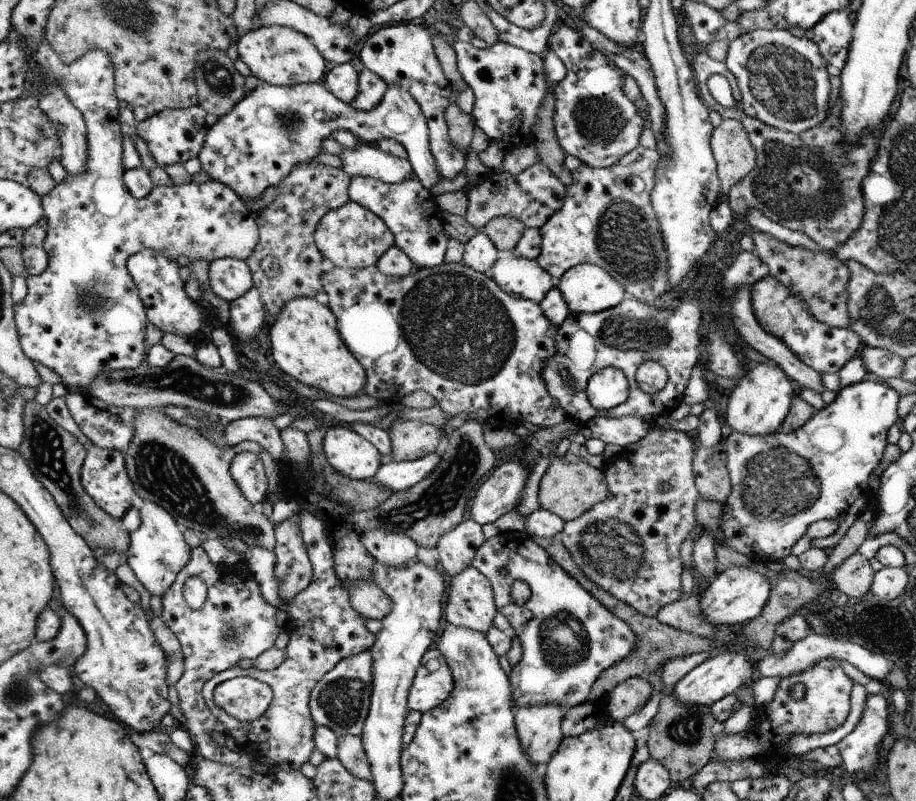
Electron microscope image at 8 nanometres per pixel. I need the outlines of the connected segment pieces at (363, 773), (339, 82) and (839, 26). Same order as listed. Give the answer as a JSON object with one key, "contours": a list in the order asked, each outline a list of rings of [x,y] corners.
{"contours":[[[[346,734],[346,736],[338,737],[337,758],[352,776],[359,777],[360,780],[374,779],[361,736]]],[[[349,63],[334,66],[323,79],[323,85],[349,106],[359,94],[358,74]]],[[[849,8],[832,11],[812,28],[812,40],[820,45],[828,61],[828,72],[833,75],[840,75],[844,70],[853,39],[853,22],[850,21],[849,13]]]]}

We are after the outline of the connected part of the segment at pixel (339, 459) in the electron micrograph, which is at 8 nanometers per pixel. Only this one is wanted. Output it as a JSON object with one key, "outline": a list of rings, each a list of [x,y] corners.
{"outline":[[[344,423],[327,425],[326,430],[323,450],[336,473],[366,481],[379,472],[383,458],[374,444]]]}

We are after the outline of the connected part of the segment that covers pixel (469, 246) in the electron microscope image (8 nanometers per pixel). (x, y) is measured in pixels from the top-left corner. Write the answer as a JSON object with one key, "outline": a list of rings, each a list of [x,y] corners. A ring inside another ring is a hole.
{"outline":[[[479,231],[464,244],[463,263],[475,269],[476,272],[489,273],[492,264],[498,260],[500,255],[501,253],[490,238]]]}

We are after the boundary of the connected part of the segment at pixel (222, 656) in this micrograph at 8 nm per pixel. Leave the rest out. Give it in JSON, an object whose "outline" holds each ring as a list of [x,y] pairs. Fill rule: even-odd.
{"outline":[[[200,547],[191,549],[191,560],[172,583],[172,592],[161,596],[164,624],[177,636],[183,652],[184,670],[175,684],[180,699],[177,716],[182,720],[203,759],[223,762],[236,768],[248,768],[254,755],[246,751],[239,753],[212,744],[210,732],[218,728],[218,718],[207,707],[203,688],[208,680],[219,672],[236,666],[239,660],[258,658],[264,651],[275,646],[281,630],[276,620],[276,608],[268,604],[260,585],[247,569],[234,570],[234,566],[220,566],[208,559],[208,554]],[[198,577],[207,586],[205,603],[199,609],[189,607],[183,588],[185,582]]]}

